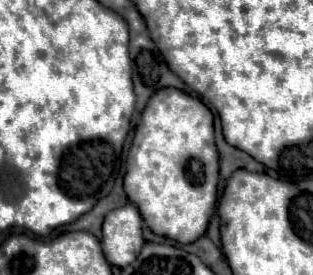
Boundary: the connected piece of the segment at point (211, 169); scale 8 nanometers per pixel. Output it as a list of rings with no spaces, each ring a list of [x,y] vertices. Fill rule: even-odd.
[[[163,88],[151,96],[143,110],[141,122],[137,124],[135,138],[127,158],[125,194],[137,204],[147,226],[159,234],[181,244],[191,244],[201,238],[213,216],[217,202],[219,182],[219,154],[213,134],[213,112],[199,100],[177,88]]]

